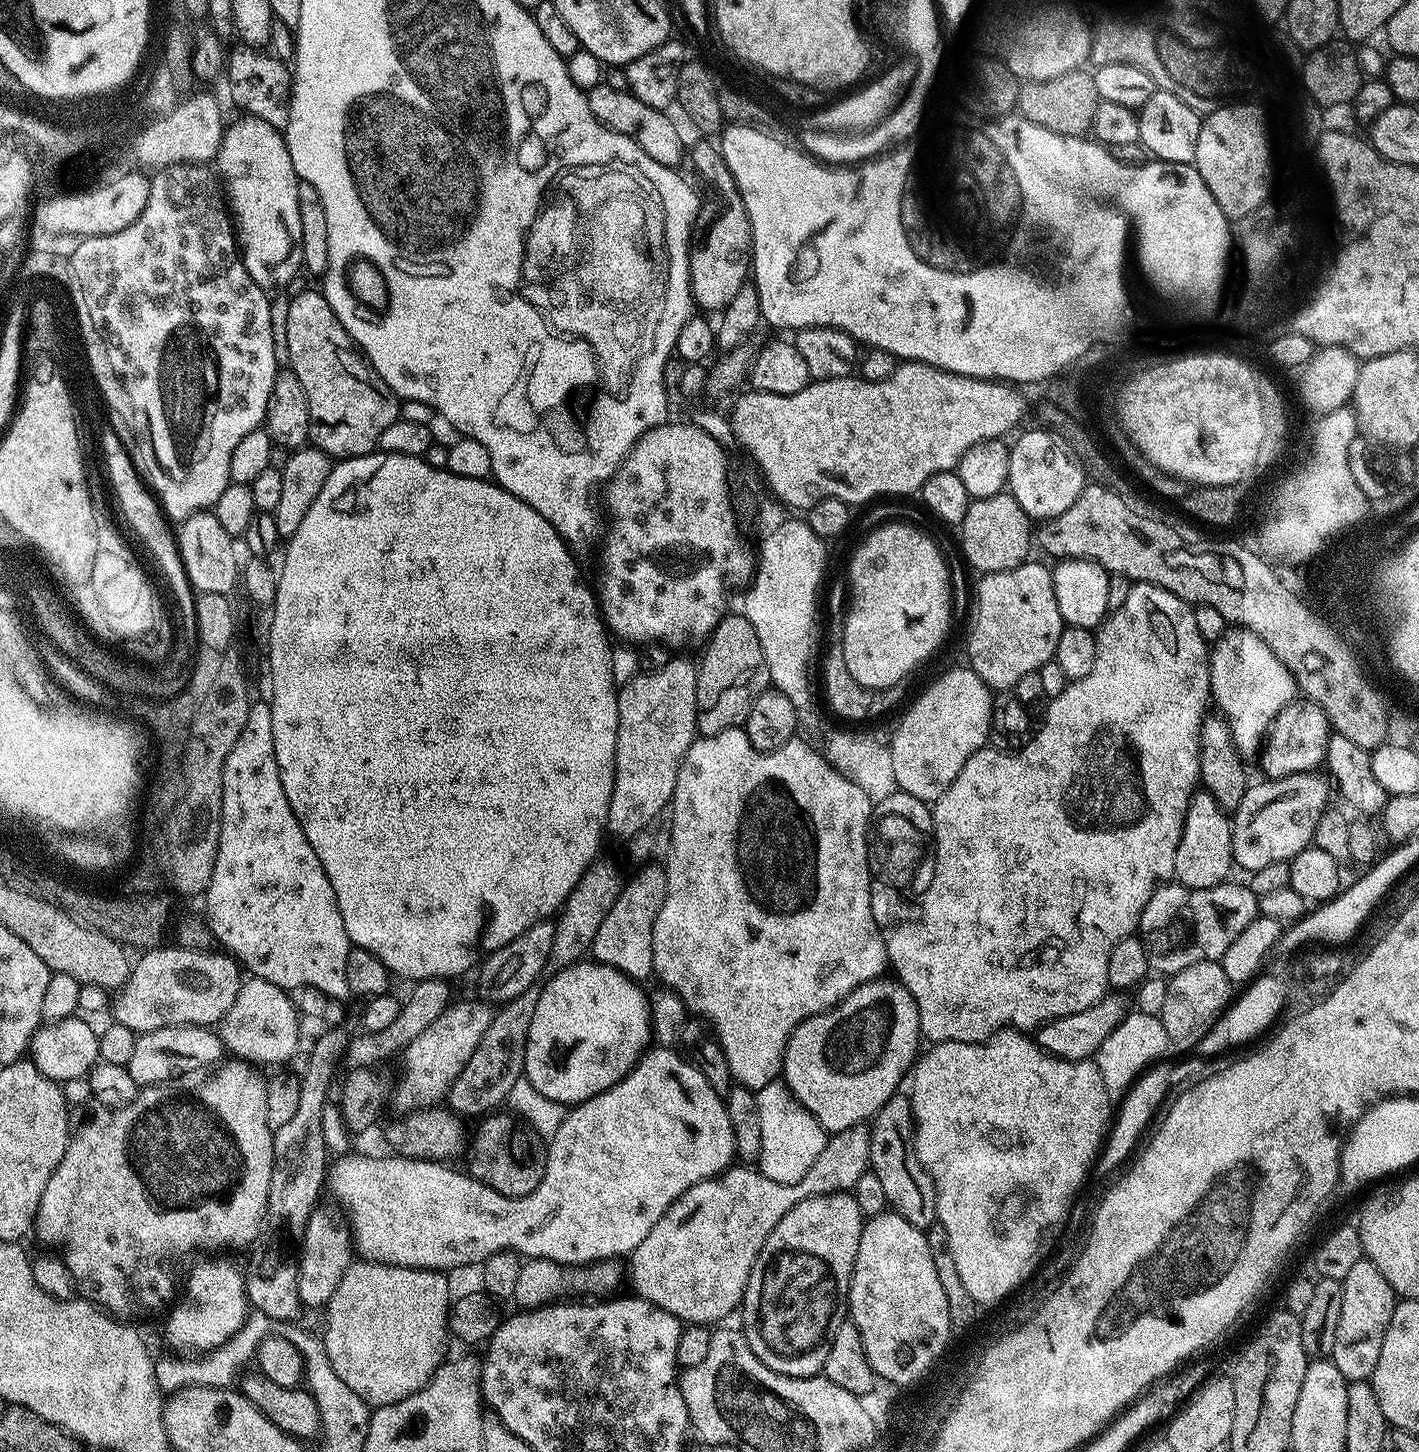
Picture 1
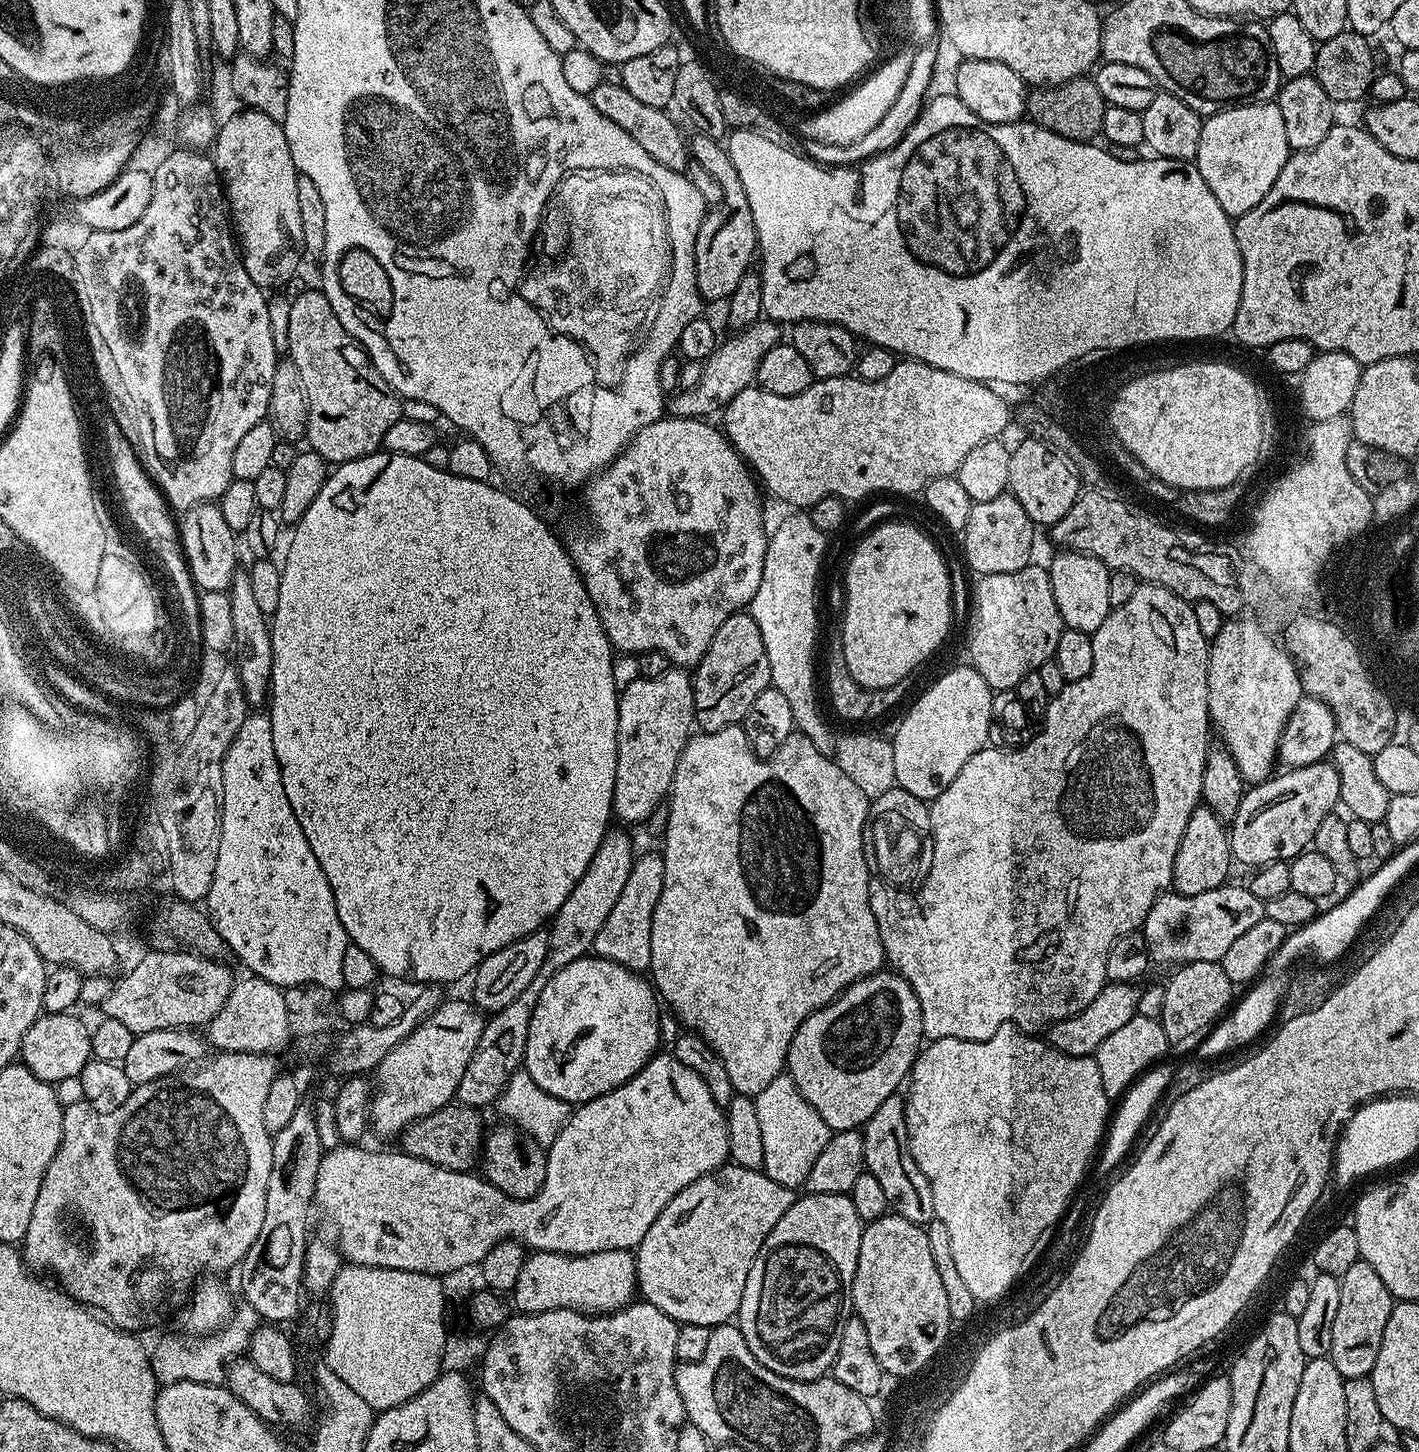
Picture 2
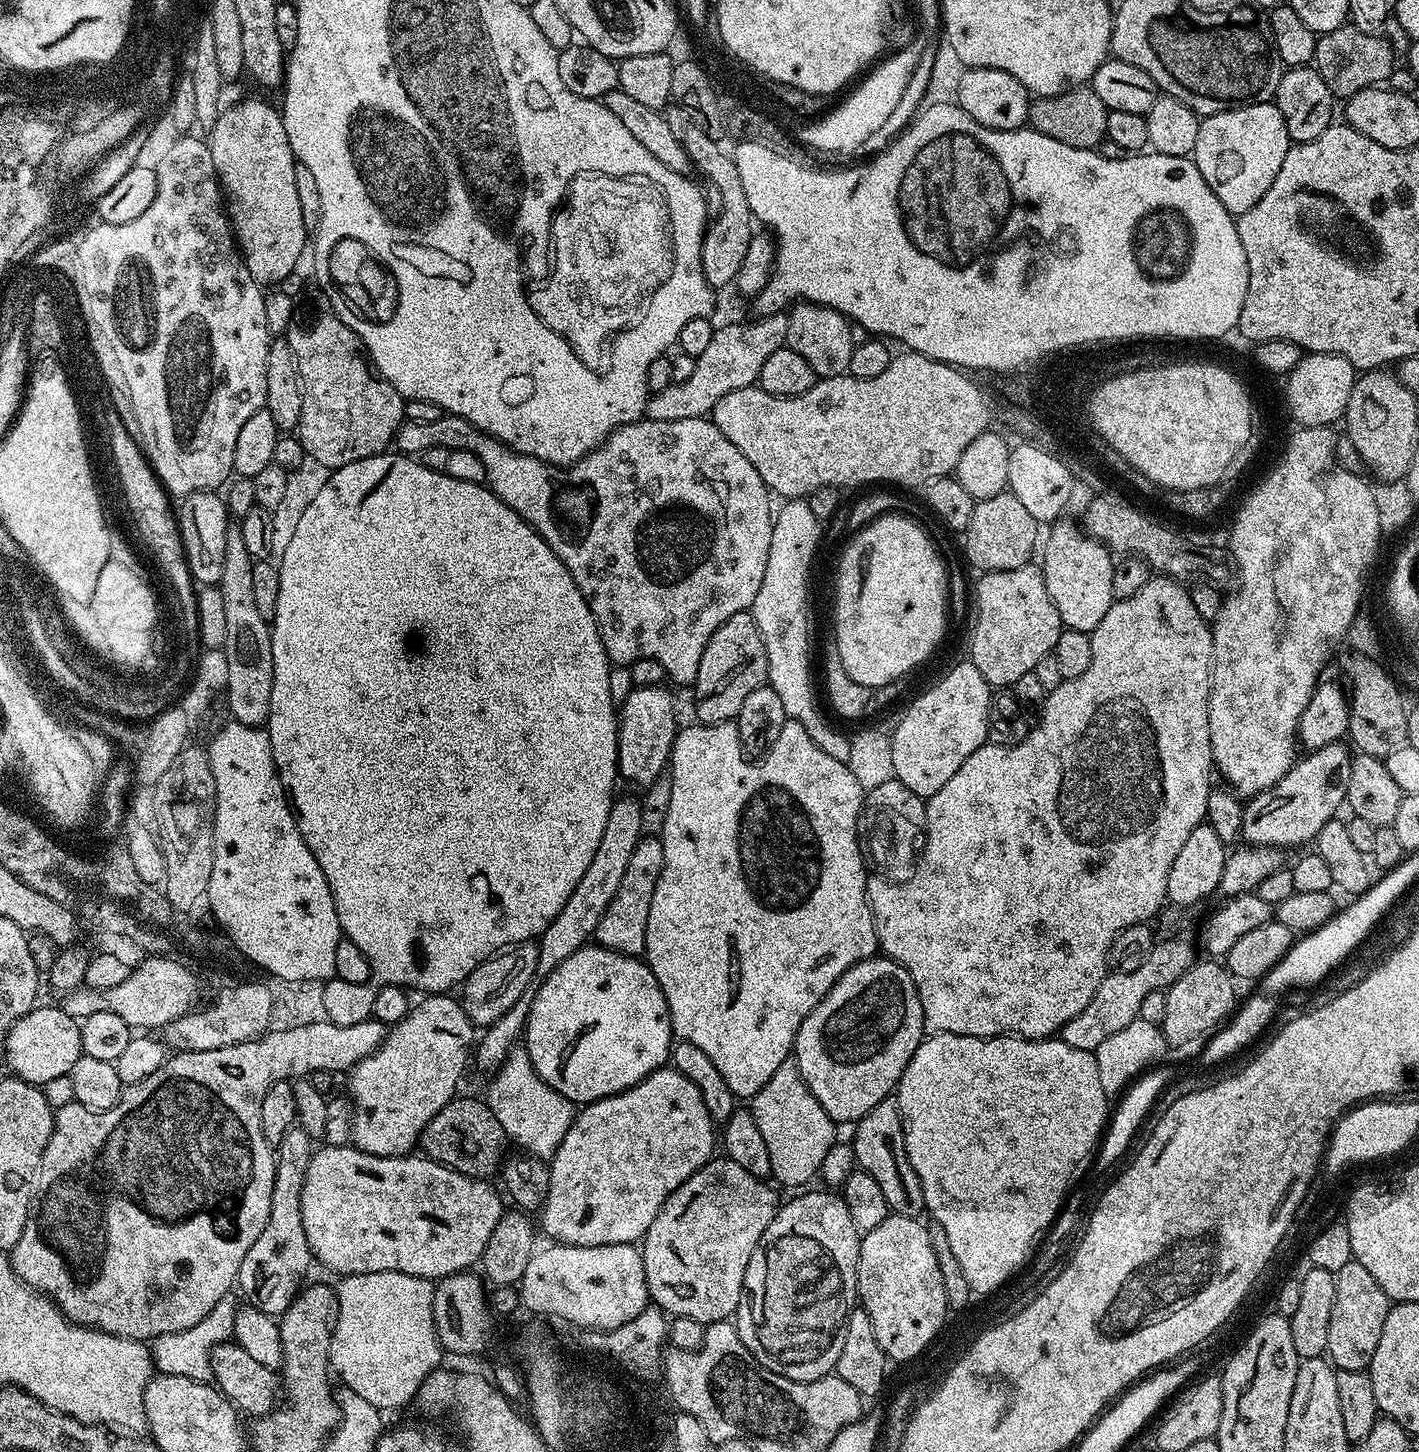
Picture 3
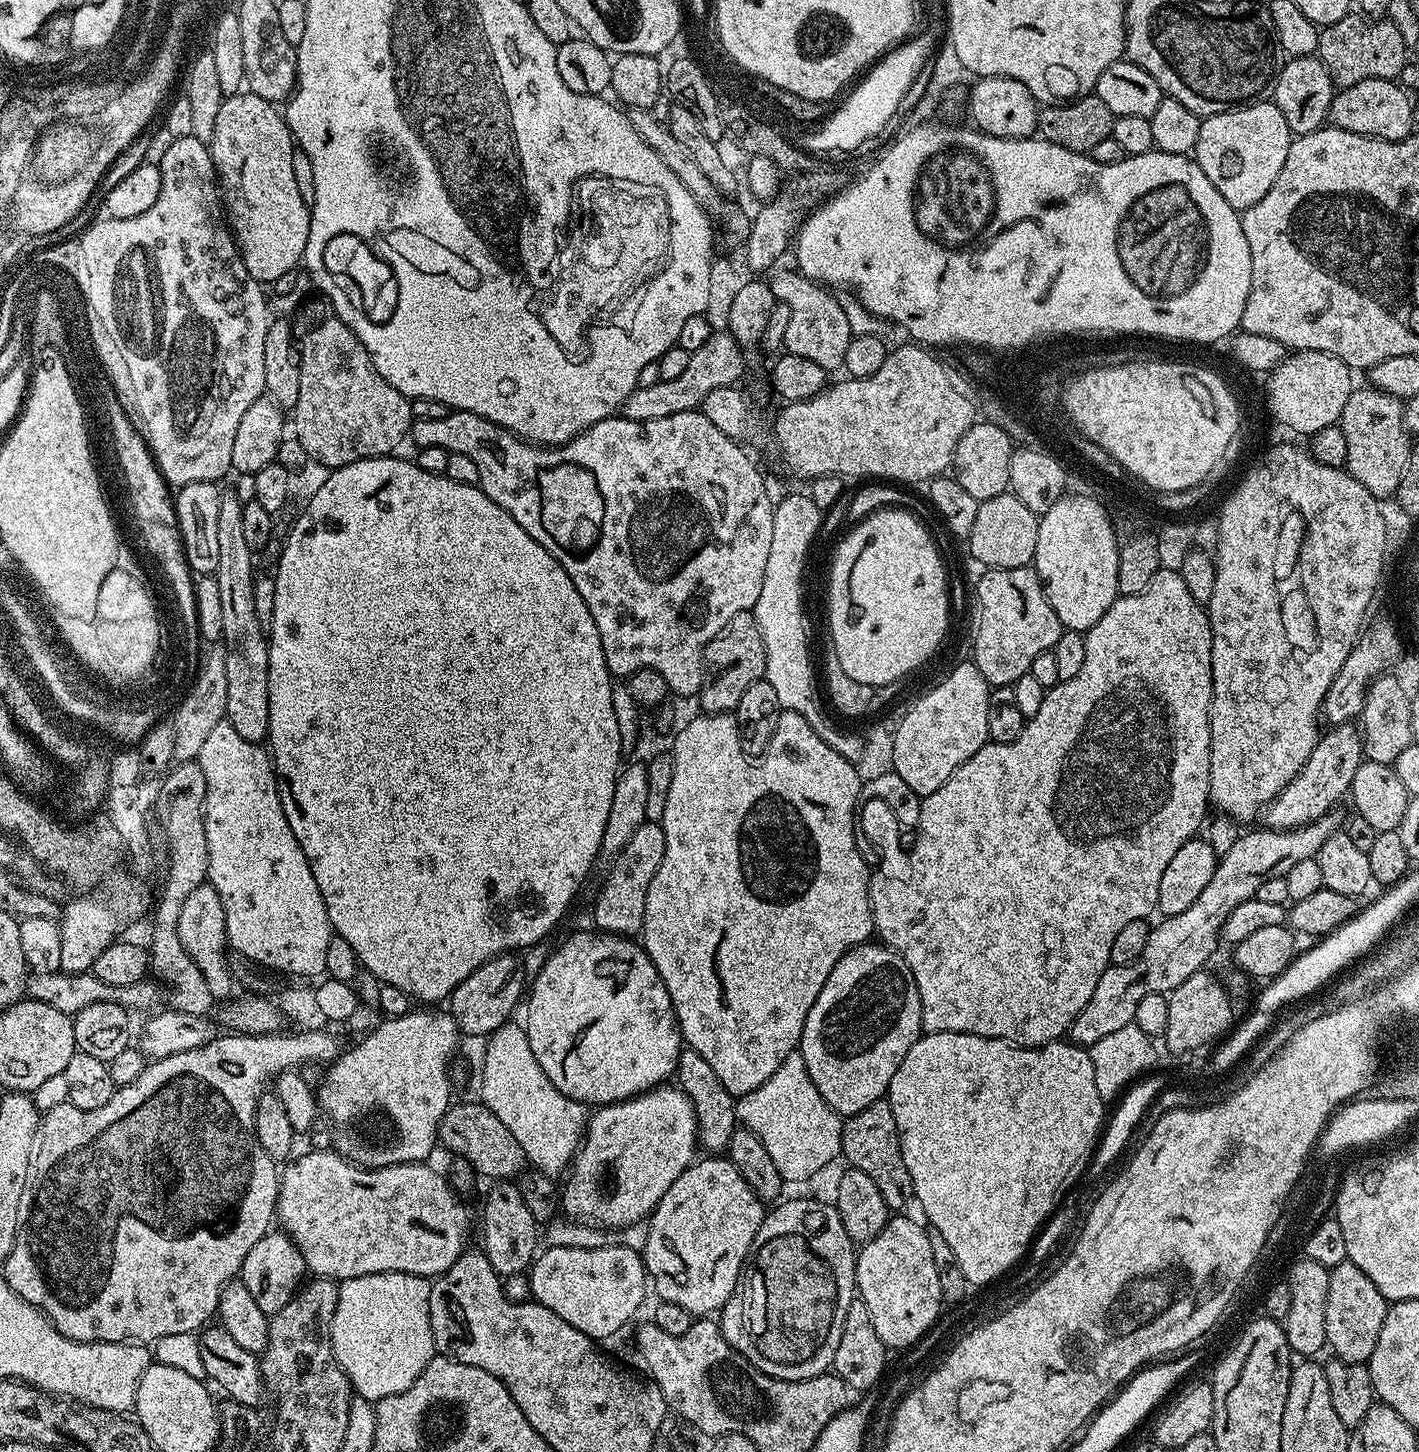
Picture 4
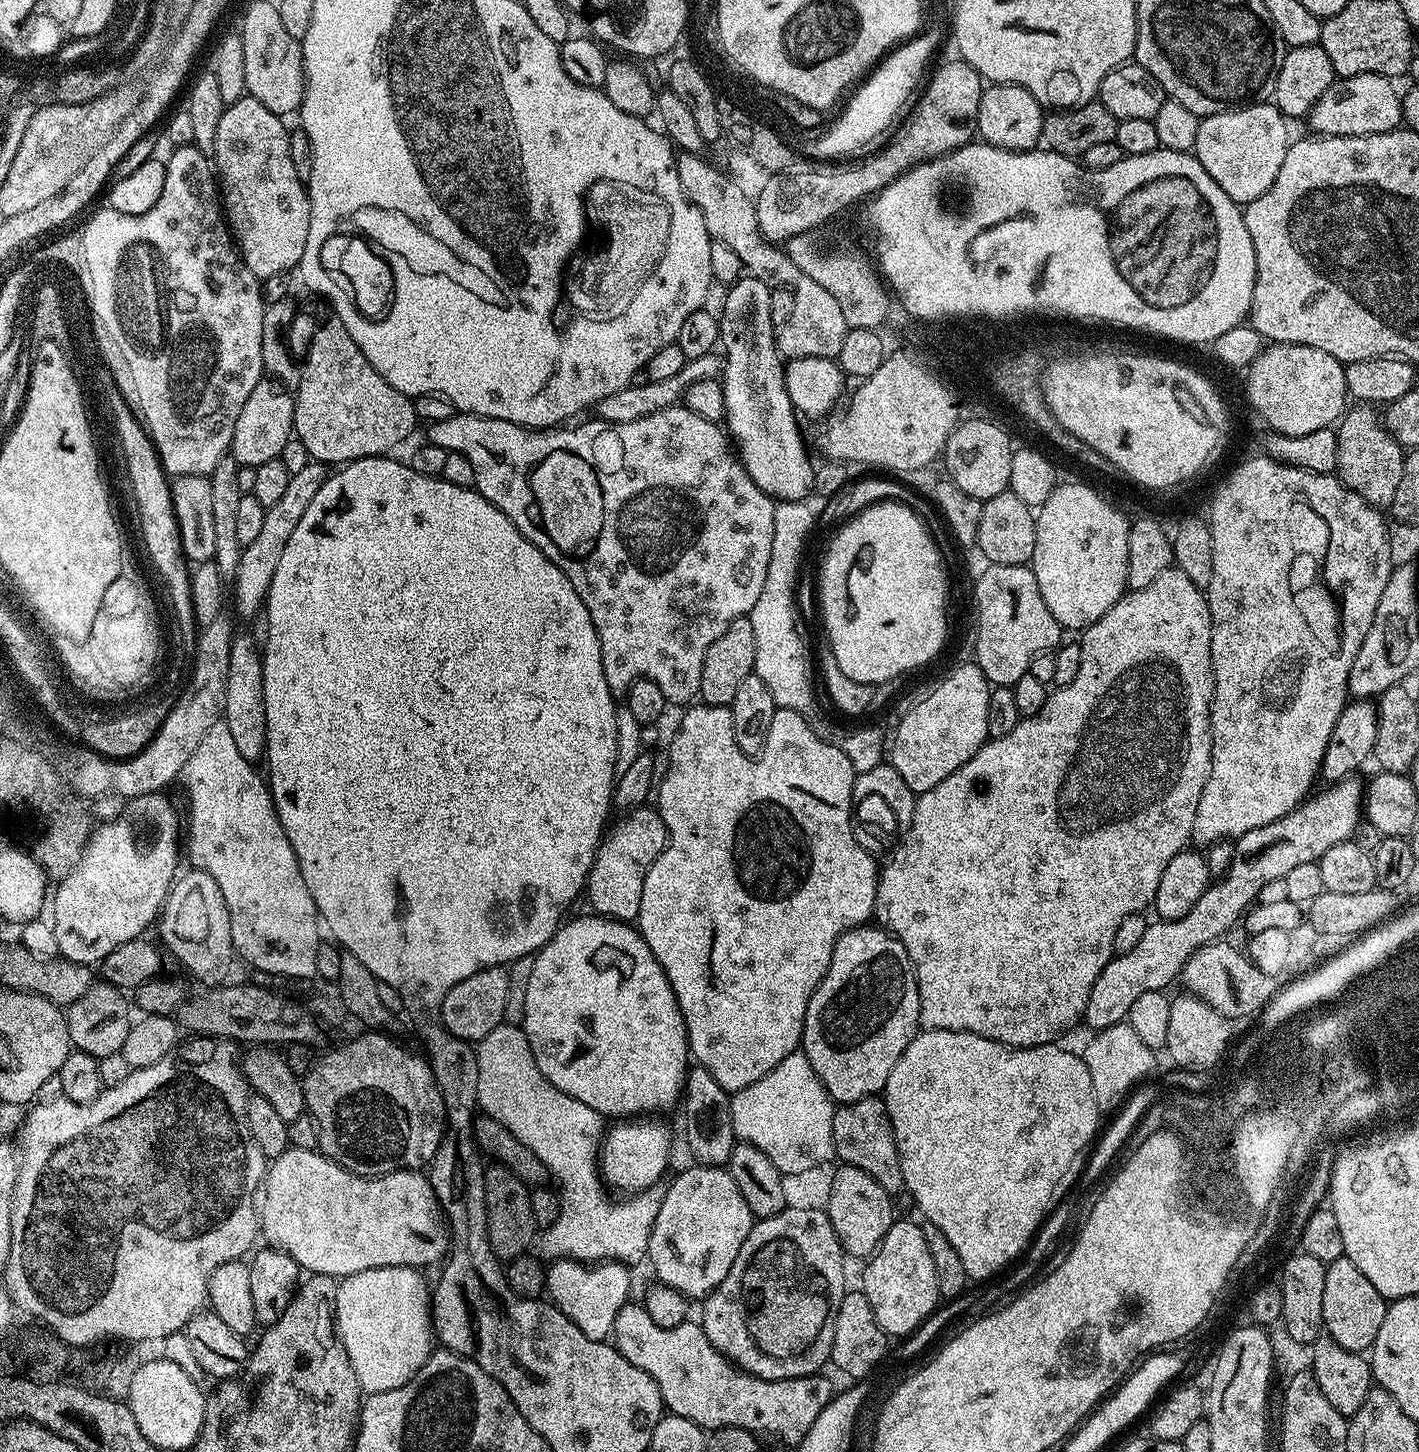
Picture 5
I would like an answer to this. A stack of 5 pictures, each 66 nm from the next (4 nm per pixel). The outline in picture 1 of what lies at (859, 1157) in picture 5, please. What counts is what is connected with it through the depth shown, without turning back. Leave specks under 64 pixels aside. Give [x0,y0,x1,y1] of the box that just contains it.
[870,1094,937,1230]

